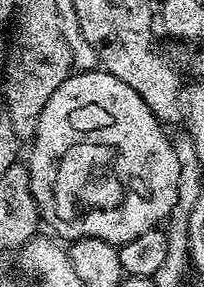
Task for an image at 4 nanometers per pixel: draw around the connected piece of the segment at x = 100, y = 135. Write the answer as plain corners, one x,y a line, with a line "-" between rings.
97,69
95,71
82,71
69,74
68,78
54,89
54,93
42,109
42,113
36,122
36,133
30,140
32,152
26,159
26,166
29,173
30,189
32,190
34,201
37,202
37,209
40,212
41,220
49,223
55,234
61,240
75,241
78,239
101,239
107,243
117,245
130,241
138,237
138,233
146,233
153,230
172,211
172,206
176,203
176,190
180,187
180,159
176,156
176,151
172,148
170,140
164,136
165,128
147,107
146,101
142,99
138,92
124,84
116,76
112,76
106,70

